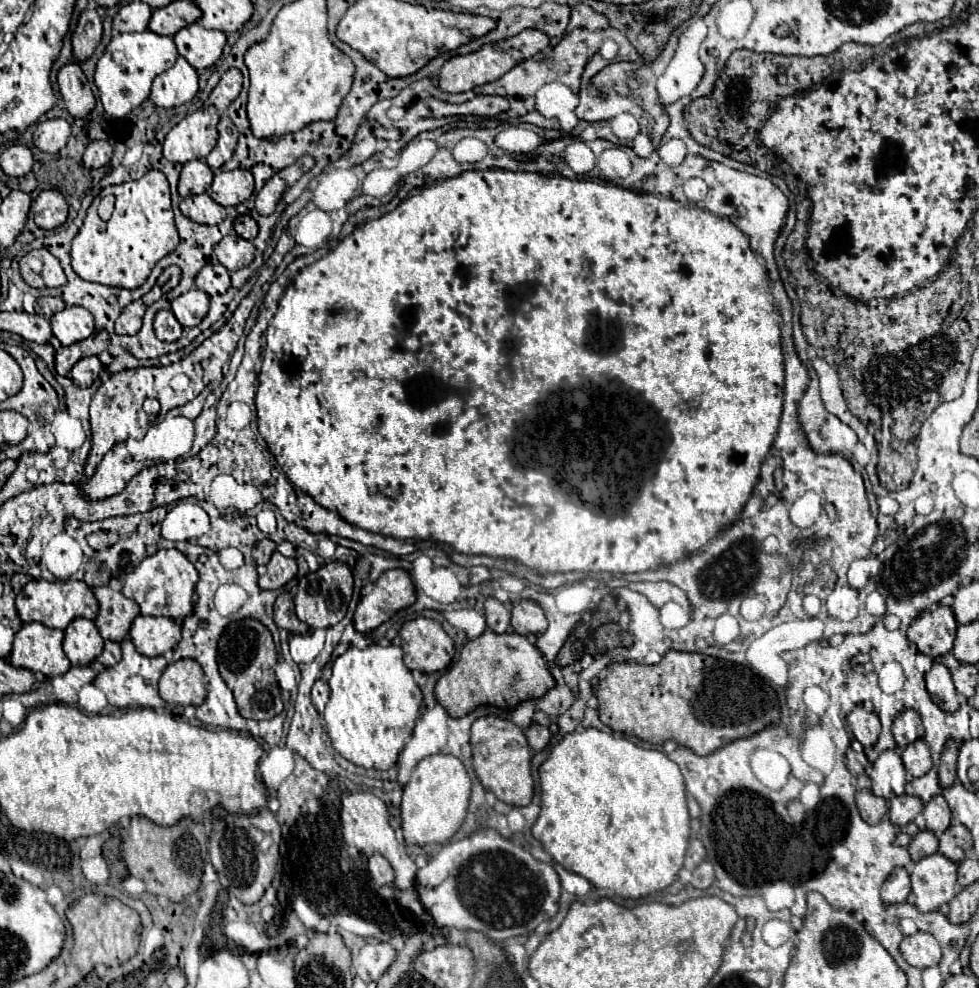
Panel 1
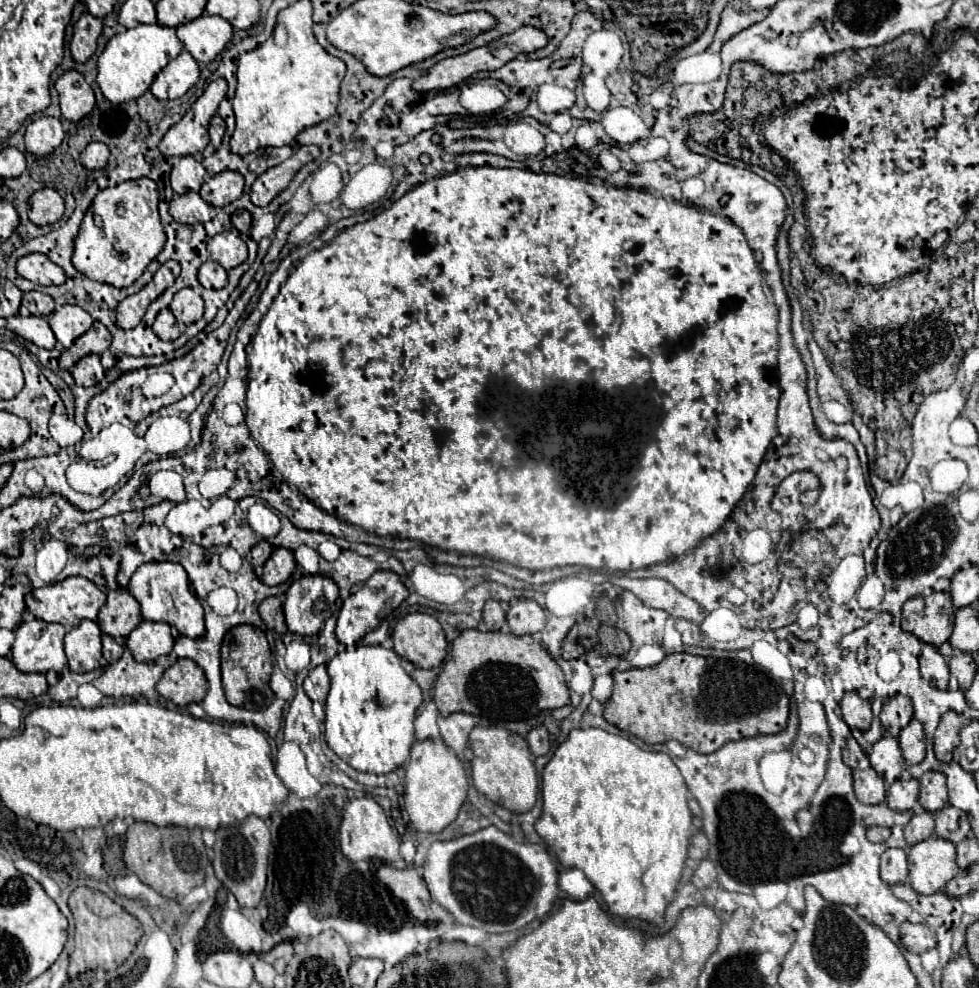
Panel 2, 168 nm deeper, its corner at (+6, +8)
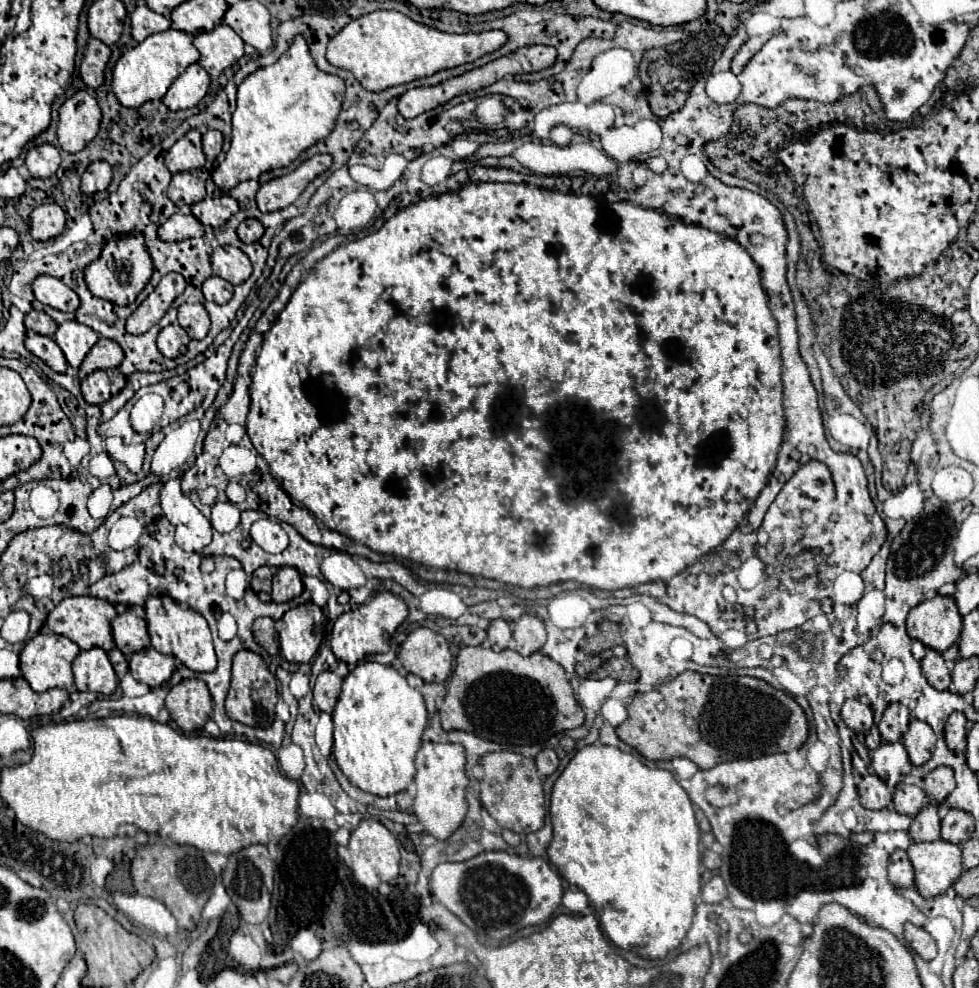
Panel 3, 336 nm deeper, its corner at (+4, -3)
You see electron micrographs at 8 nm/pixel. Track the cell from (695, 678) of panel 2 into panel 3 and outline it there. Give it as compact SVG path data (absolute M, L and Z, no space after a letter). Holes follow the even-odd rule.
M687 670L651 692L635 694L627 704L627 712L627 720L615 728L625 744L633 746L647 760L685 756L703 770L723 760L797 750L809 732L801 706L787 692L751 676L735 676L735 684L727 684L723 676Z

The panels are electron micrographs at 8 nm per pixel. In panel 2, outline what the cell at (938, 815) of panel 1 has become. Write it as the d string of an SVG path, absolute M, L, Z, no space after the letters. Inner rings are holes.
M929 771L921 779L921 793L919 793L919 803L923 809L935 813L947 805L947 783L945 775L941 771Z

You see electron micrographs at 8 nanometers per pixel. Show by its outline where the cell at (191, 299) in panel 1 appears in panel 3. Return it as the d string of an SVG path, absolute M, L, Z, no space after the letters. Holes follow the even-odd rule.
M181 304L179 306L179 324L189 334L189 338L201 340L209 332L209 314L203 304Z

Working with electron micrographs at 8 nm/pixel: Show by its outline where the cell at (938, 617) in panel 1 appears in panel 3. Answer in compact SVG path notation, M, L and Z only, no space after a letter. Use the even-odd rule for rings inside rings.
M935 596L917 604L907 616L907 634L927 648L945 652L959 640L961 616L951 596Z

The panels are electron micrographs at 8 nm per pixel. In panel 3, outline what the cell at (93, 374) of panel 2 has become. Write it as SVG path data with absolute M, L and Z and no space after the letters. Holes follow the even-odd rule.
M95 370L91 372L87 378L81 380L81 394L85 398L85 402L89 404L103 404L105 400L109 400L111 392L109 392L109 376L105 370Z

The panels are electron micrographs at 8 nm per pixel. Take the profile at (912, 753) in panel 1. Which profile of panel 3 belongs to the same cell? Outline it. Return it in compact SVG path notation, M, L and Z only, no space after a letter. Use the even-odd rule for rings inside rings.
M913 720L909 724L907 736L903 736L903 746L907 748L909 760L913 766L921 766L931 758L931 752L935 748L935 732L929 724L921 720Z

